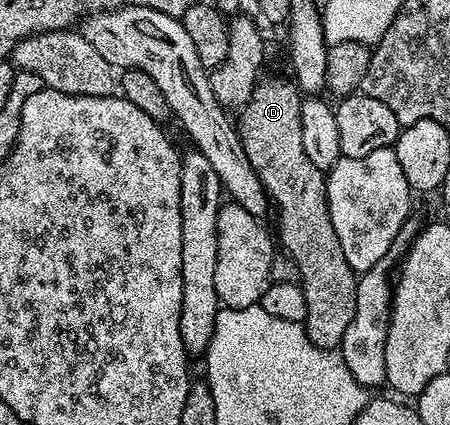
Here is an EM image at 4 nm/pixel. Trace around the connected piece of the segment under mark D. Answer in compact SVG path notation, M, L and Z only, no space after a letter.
M263 77L255 86L248 104L237 115L236 125L244 152L248 152L248 160L266 189L269 201L282 209L276 242L300 270L304 300L308 300L304 323L307 336L312 344L332 350L341 347L344 332L356 313L358 280L344 257L344 248L340 248L336 228L332 228L326 199L326 174L316 168L304 152L300 132L303 95L297 85L286 78Z

